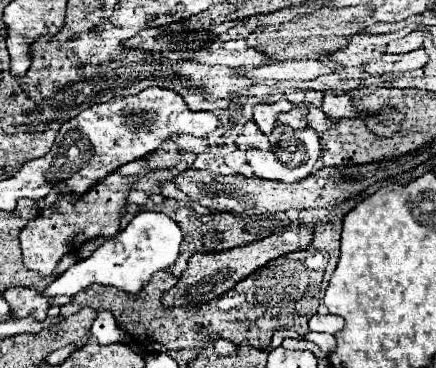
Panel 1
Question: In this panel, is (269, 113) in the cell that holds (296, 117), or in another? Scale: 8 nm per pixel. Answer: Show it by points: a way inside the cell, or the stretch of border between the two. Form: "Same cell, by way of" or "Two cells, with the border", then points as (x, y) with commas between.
Two cells, with the border (277, 124), (278, 114), (282, 114), (282, 112), (288, 112), (289, 110), (291, 110), (291, 108), (294, 108), (292, 104)

